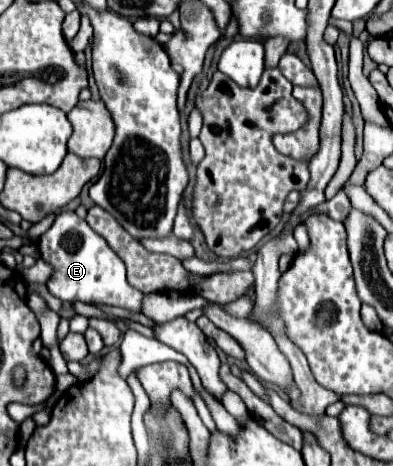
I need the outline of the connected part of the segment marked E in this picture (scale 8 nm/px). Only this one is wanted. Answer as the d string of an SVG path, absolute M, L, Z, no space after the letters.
M62 211L56 215L54 225L38 239L38 251L40 257L52 265L52 275L46 281L46 287L60 301L82 301L142 313L144 293L129 285L123 261L74 211Z

